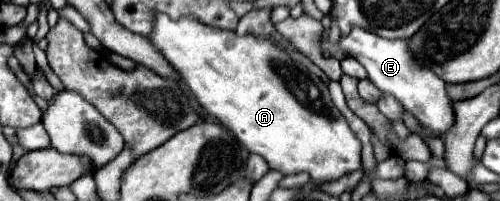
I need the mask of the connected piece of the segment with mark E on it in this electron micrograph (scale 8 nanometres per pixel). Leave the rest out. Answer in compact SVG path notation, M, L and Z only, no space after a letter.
M356 27L340 39L340 47L346 55L354 57L366 69L368 79L382 93L394 95L404 105L404 109L418 119L422 127L430 129L438 137L444 137L450 131L456 117L454 117L452 99L446 93L446 83L438 75L434 75L430 69L416 65L416 59L412 57L412 53L408 53L406 39L392 41L392 39L384 39L384 37L378 37L376 33Z

